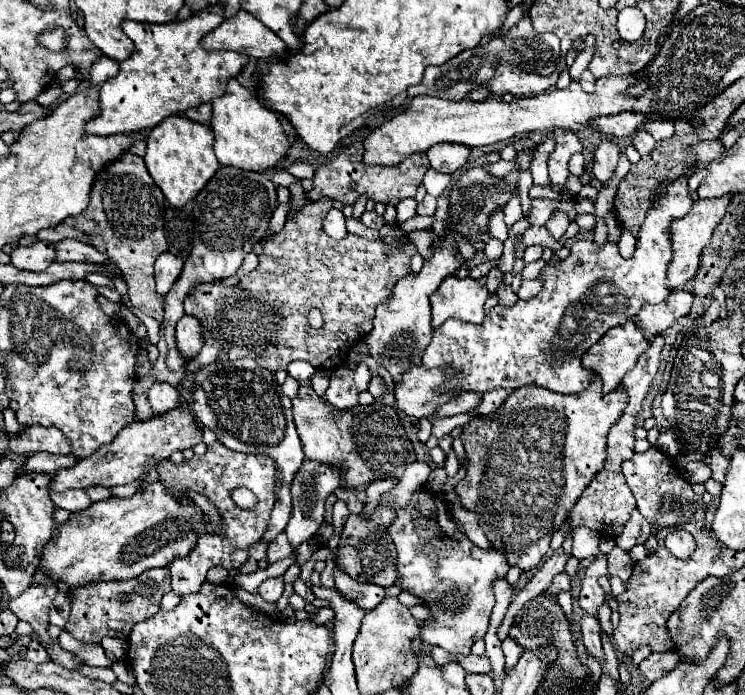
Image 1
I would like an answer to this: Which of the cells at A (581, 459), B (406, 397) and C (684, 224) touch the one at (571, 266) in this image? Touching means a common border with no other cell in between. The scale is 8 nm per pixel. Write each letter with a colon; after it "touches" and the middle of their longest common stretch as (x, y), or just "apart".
A: touches (552, 390)
B: touches (445, 380)
C: touches (671, 246)

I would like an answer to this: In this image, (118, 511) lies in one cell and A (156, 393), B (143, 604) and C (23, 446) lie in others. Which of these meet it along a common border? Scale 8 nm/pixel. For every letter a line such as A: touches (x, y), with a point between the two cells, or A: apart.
A: apart
B: touches (119, 579)
C: apart

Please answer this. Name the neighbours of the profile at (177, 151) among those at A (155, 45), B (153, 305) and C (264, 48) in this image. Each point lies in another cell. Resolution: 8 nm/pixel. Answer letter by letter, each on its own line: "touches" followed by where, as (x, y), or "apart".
A: touches (163, 120)
B: touches (154, 181)
C: apart

